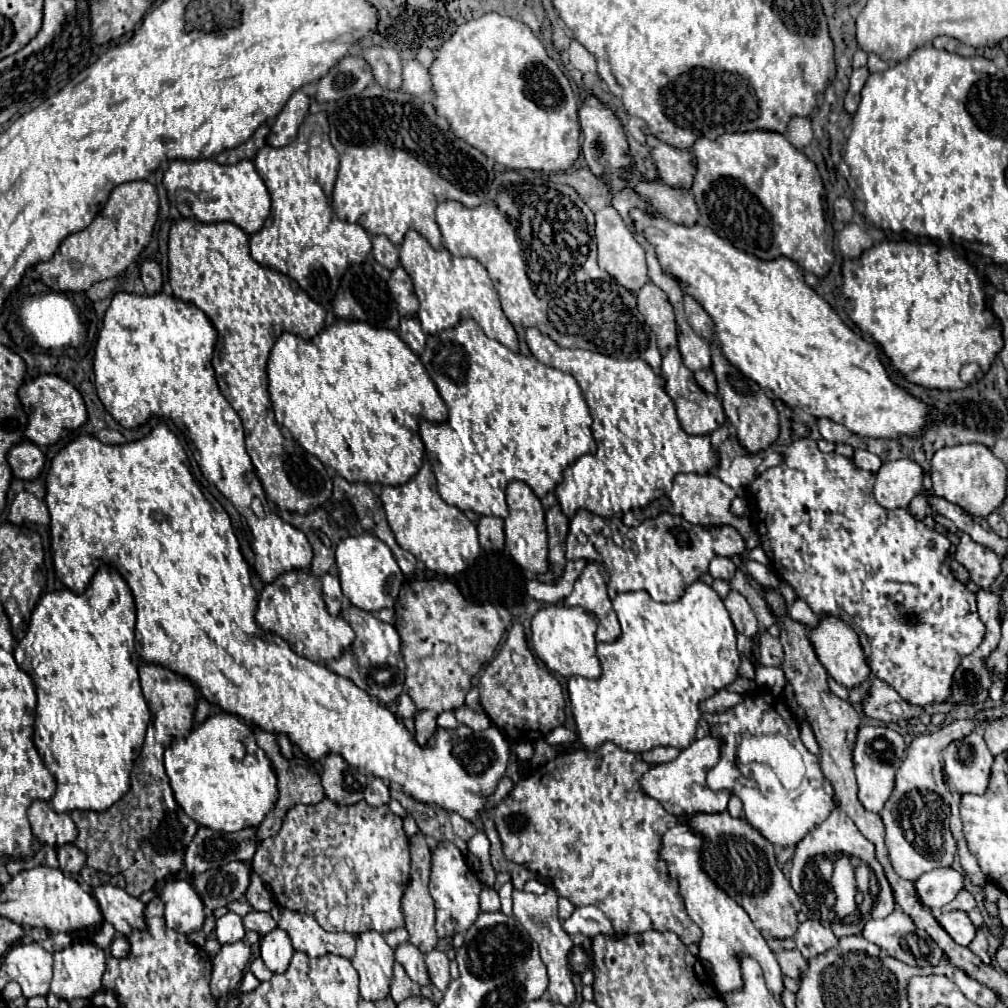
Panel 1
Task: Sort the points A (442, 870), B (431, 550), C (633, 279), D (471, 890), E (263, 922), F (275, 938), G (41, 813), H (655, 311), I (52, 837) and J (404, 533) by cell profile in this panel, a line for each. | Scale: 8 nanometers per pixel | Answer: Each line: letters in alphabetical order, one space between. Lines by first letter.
A D
B J
C
E
F
G I
H

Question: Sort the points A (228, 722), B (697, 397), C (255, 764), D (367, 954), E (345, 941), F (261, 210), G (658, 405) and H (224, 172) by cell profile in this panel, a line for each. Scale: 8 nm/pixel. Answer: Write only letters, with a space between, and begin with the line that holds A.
A C
B
D
E
F H
G

